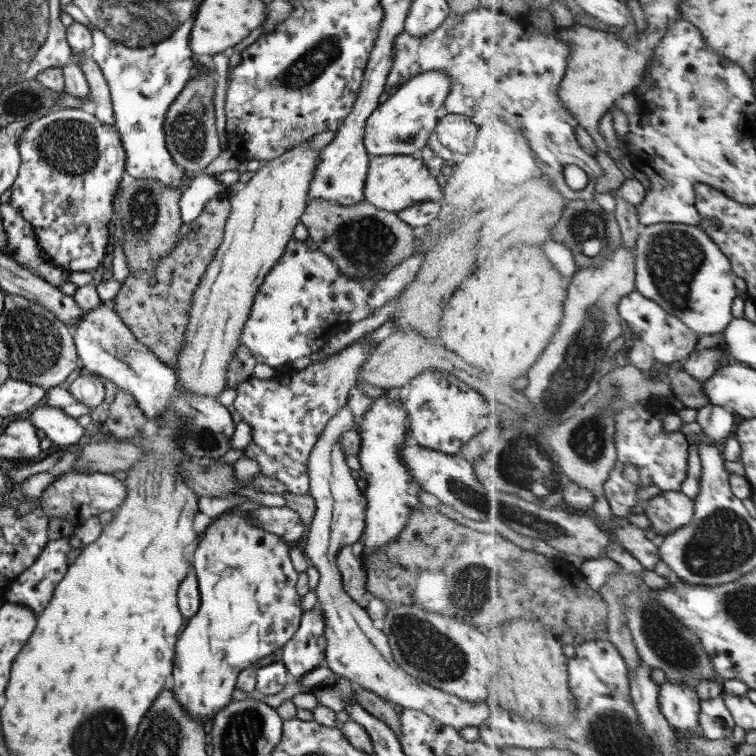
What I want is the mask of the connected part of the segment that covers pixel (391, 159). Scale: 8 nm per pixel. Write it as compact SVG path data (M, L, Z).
M391 154L391 156L371 157L368 160L363 197L369 205L378 210L399 213L401 210L419 202L441 203L441 181L429 173L421 159L411 155Z

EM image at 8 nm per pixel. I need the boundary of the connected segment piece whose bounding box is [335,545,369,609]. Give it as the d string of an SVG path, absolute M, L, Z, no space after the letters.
M343 546L335 556L335 565L341 573L345 592L365 609L369 597L365 589L366 575L363 574L361 563L357 562L354 546Z

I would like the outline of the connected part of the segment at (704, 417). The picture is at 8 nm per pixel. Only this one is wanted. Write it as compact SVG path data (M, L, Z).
M709 403L697 410L697 422L708 438L708 444L723 445L725 440L734 435L737 423L730 409Z

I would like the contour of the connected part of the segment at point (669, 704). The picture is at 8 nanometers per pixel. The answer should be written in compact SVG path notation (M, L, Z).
M666 681L660 686L660 710L678 732L699 732L702 700L696 688Z

